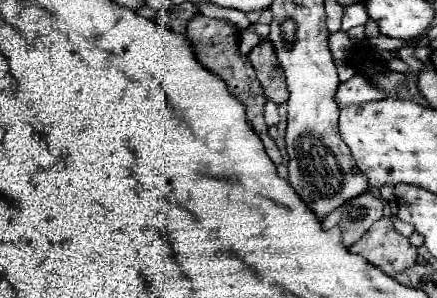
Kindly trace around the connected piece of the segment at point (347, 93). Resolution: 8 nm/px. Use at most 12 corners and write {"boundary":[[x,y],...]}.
{"boundary":[[355,74],[335,94],[339,106],[383,100],[387,94]]}

